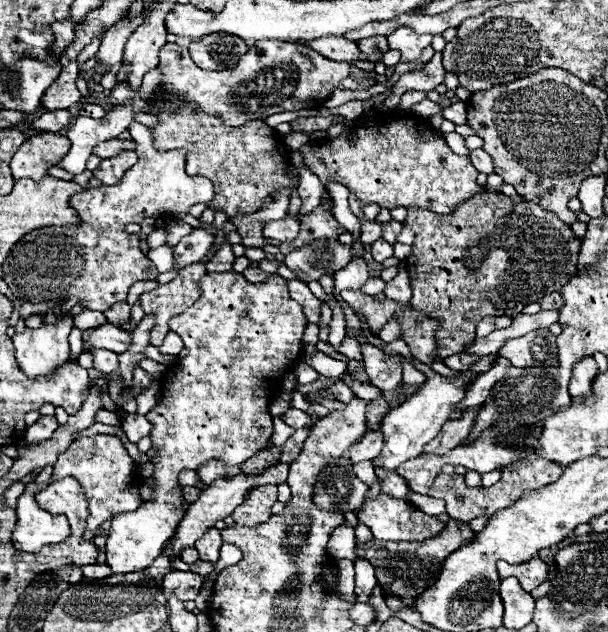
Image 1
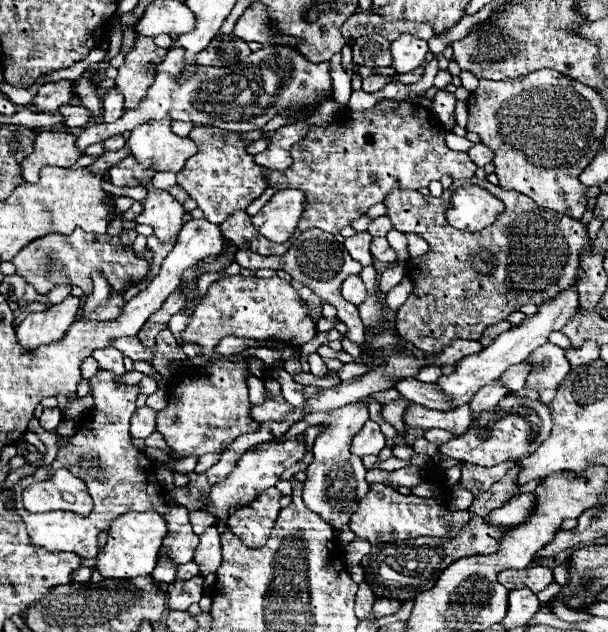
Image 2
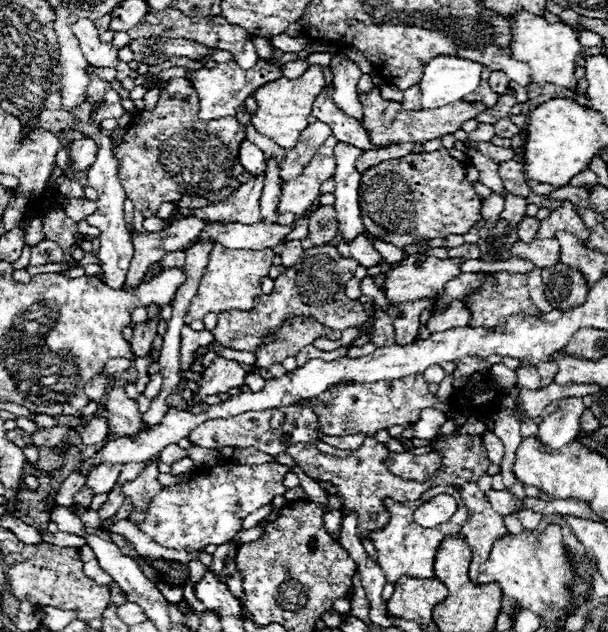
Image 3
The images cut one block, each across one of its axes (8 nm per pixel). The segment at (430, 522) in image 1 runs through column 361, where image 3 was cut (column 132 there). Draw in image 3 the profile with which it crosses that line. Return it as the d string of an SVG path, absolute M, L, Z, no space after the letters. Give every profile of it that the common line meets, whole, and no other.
M278 462L266 464L222 464L214 468L200 470L190 482L164 488L156 498L152 498L146 512L132 510L130 522L134 522L144 534L154 542L174 550L196 552L208 544L226 544L242 530L242 520L254 510L272 504L272 498L284 494L282 484L288 466Z

